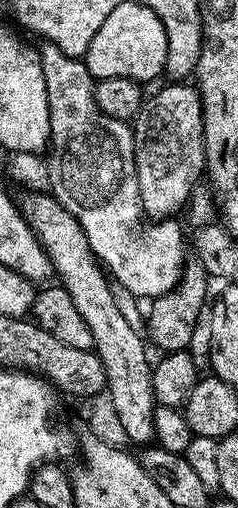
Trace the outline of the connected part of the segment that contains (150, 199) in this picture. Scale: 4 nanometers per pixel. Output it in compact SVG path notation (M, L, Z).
M170 82L154 97L147 99L132 121L134 130L134 161L138 175L138 194L142 211L150 218L170 218L183 211L192 190L194 179L200 176L204 164L202 150L202 103L197 87L190 82Z

